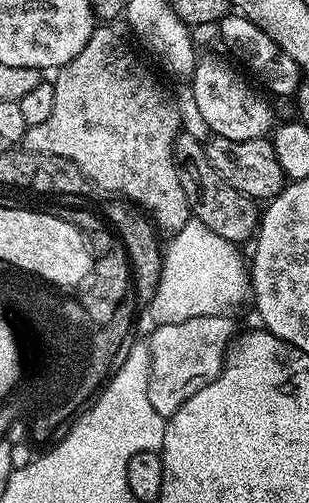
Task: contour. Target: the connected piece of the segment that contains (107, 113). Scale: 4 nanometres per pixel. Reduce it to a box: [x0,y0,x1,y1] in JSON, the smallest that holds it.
[22,27,192,234]

